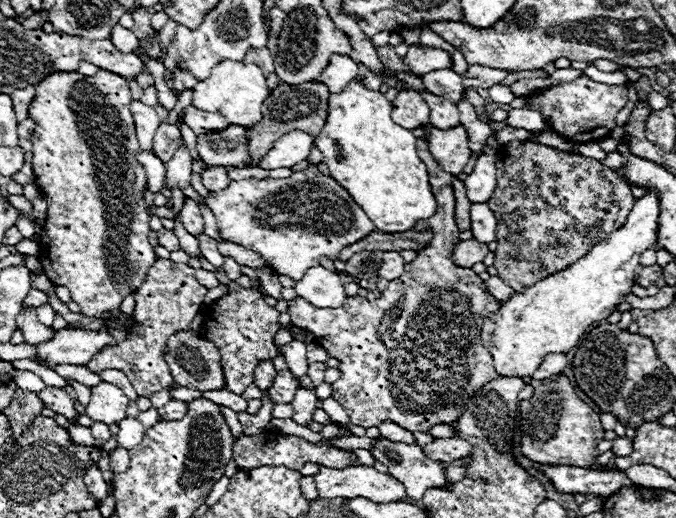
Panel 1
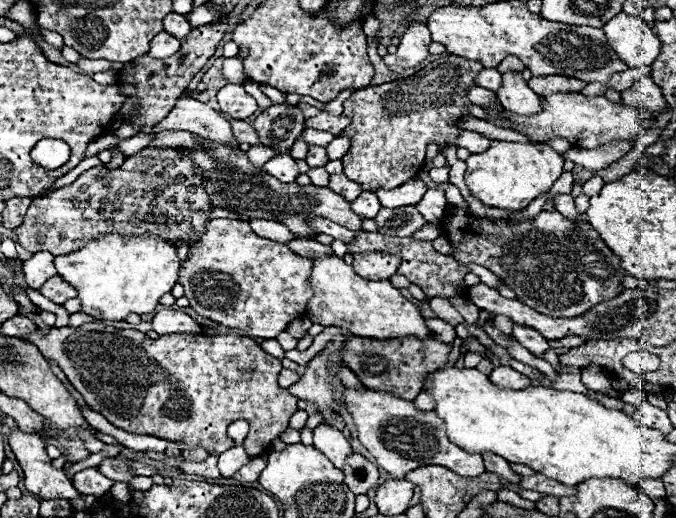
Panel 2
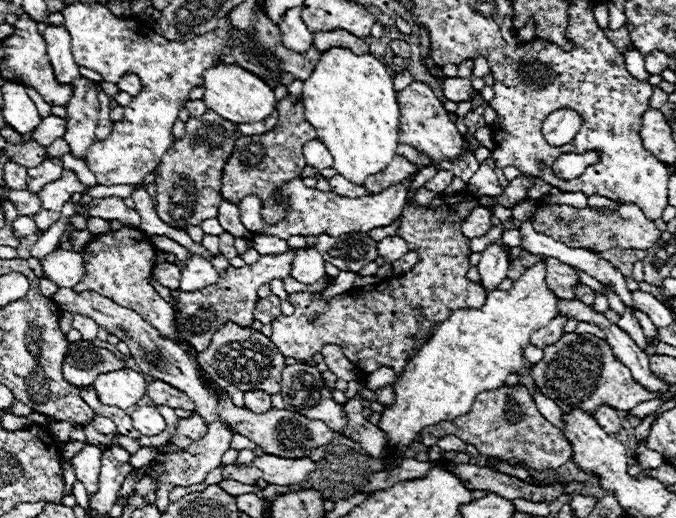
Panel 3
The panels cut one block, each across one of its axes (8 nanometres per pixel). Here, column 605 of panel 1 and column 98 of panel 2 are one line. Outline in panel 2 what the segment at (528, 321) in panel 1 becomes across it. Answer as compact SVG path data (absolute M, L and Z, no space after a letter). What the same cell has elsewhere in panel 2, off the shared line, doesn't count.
M104 234L104 238L90 240L82 250L56 256L54 266L78 292L82 312L96 320L120 322L128 314L150 314L160 304L160 298L172 292L178 282L180 260L176 248L154 234L142 238L122 238L120 234Z

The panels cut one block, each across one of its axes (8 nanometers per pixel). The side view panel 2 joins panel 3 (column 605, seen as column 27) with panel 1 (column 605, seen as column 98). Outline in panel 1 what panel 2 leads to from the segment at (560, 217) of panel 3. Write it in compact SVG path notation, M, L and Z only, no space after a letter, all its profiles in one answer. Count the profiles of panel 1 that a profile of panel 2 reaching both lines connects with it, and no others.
M514 140L502 144L496 152L496 190L488 200L488 206L496 214L496 258L494 268L506 286L514 292L524 292L540 278L568 268L576 260L584 258L592 246L602 242L606 234L618 230L634 206L630 186L610 168L594 158L586 158L572 152L562 152L552 146Z

